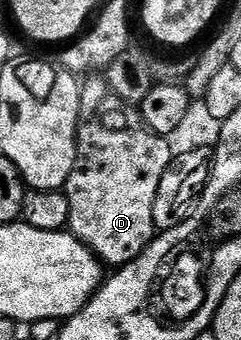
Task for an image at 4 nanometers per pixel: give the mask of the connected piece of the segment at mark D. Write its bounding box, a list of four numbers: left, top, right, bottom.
[63,74,174,269]

